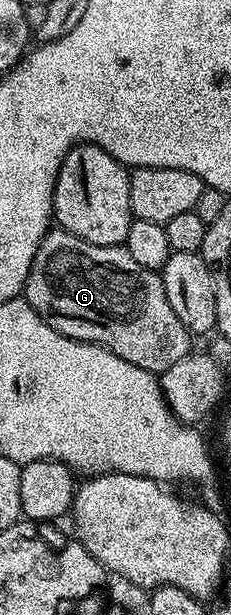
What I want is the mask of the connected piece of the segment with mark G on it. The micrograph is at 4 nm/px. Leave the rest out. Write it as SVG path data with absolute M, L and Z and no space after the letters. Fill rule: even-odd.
M62 229L48 230L47 236L41 241L41 245L33 257L33 265L29 269L29 277L27 278L25 288L25 298L29 305L32 306L32 309L35 310L48 325L56 330L57 333L63 334L66 338L76 339L81 343L105 347L111 354L121 357L125 361L129 361L129 365L137 365L141 369L152 373L167 371L169 365L181 361L192 350L191 342L193 342L193 336L190 331L185 329L185 325L181 325L177 313L173 313L173 305L169 305L169 297L165 297L165 285L163 284L162 274L137 265L137 261L133 261L133 257L129 257L129 253L122 246L102 247L101 245L93 245L84 239L79 239L73 233Z

